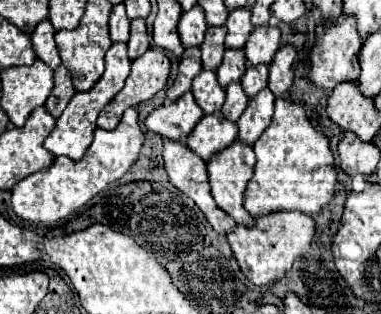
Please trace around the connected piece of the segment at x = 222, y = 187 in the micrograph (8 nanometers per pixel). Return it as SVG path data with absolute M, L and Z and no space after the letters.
M235 139L229 147L225 147L223 151L215 153L209 161L207 161L207 173L209 173L209 185L211 185L211 195L215 199L215 203L229 213L237 223L241 225L253 225L253 217L243 209L243 191L247 187L249 177L253 175L253 163L255 163L255 155L253 155L253 147Z

